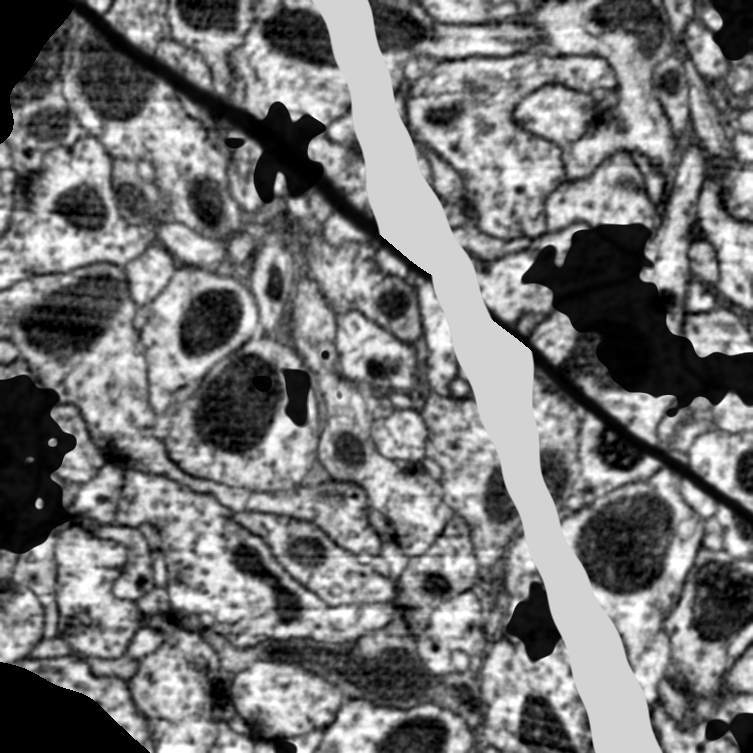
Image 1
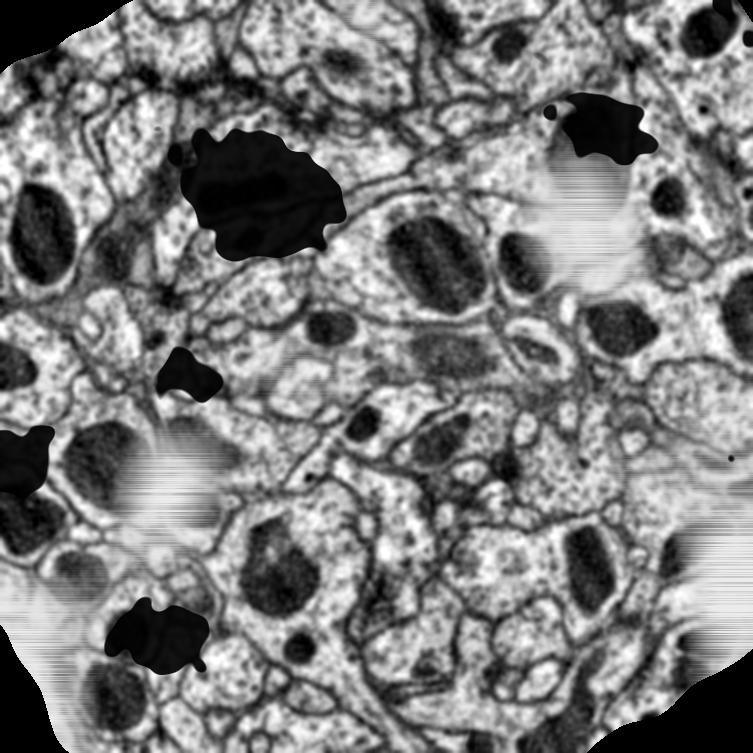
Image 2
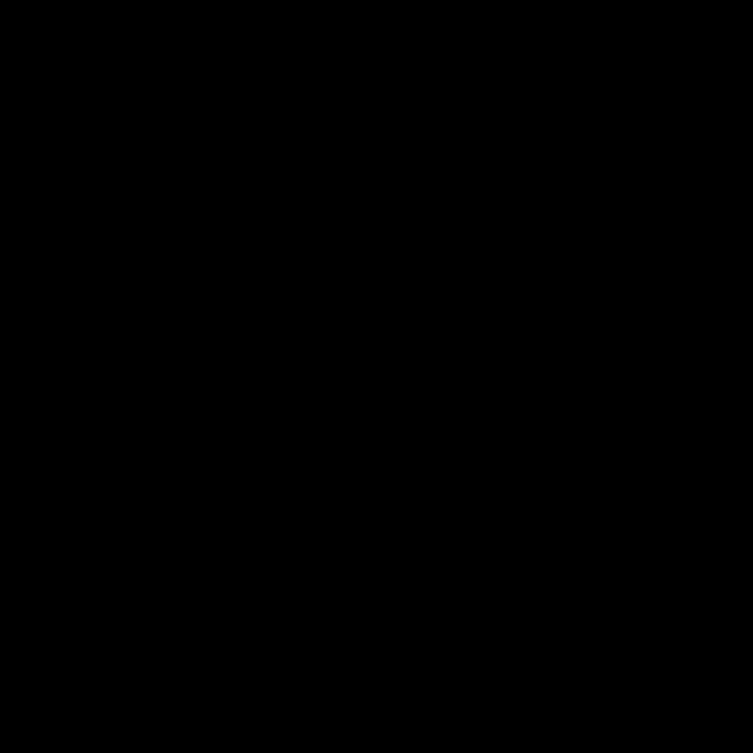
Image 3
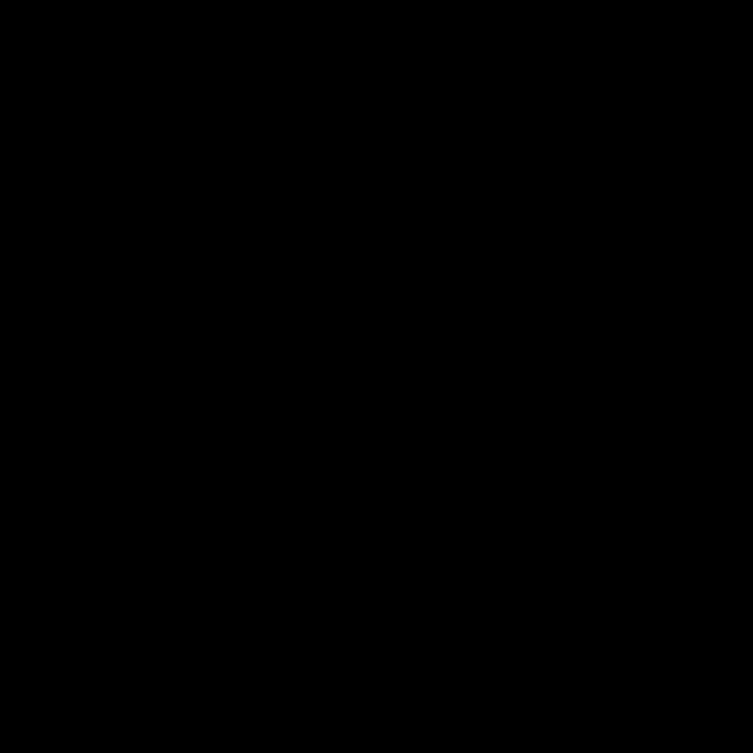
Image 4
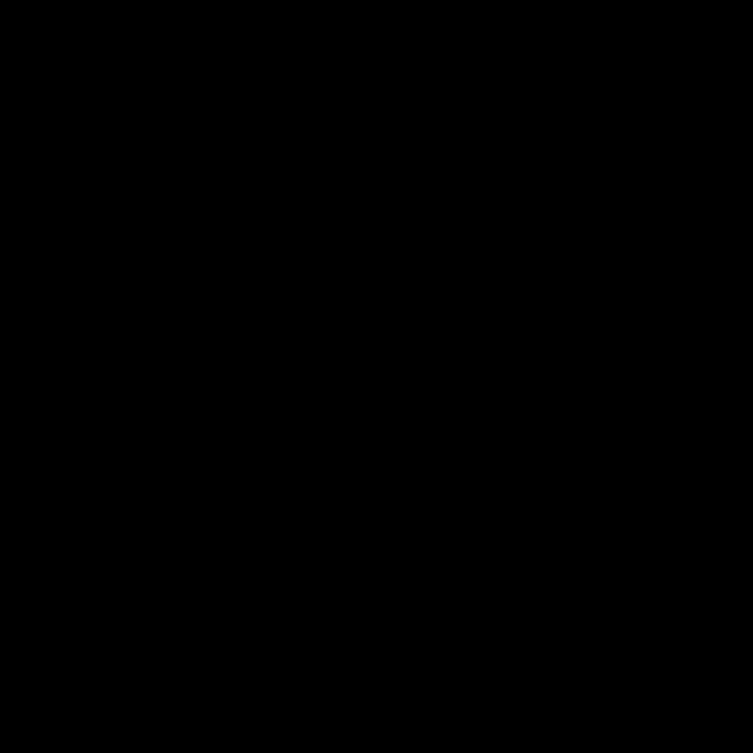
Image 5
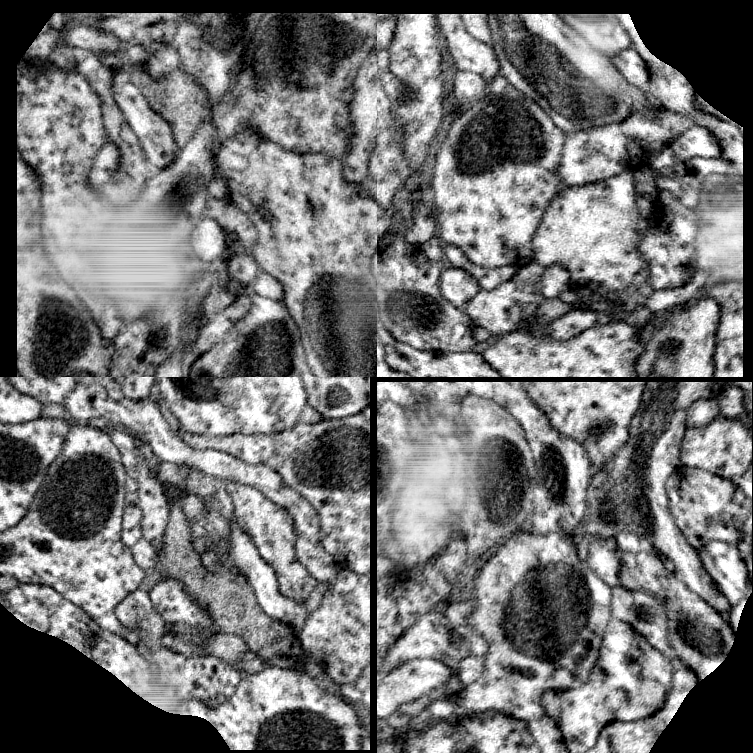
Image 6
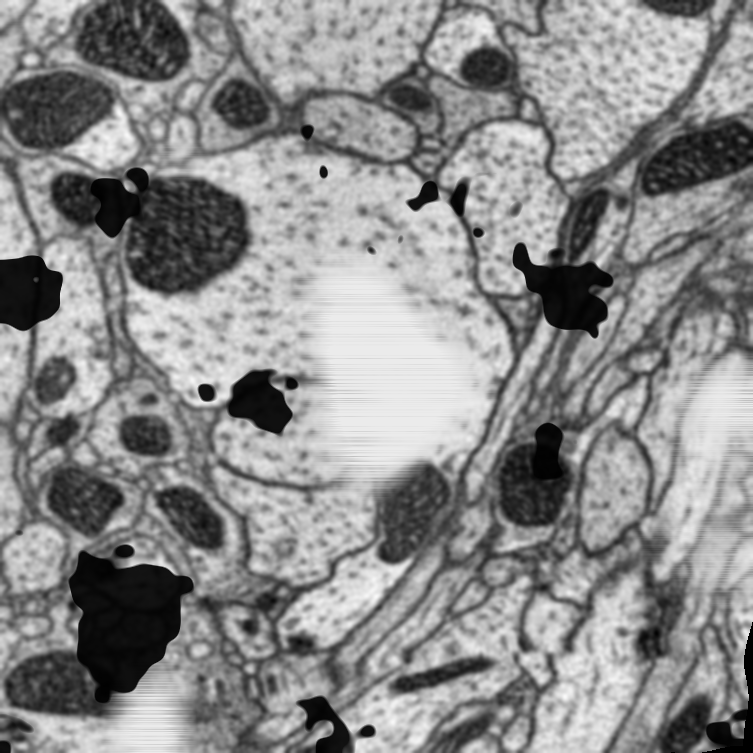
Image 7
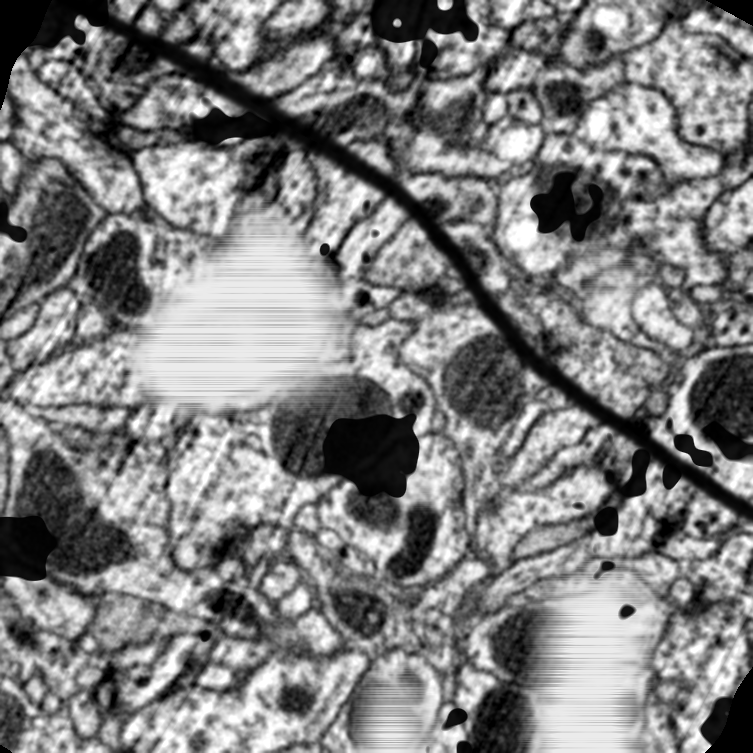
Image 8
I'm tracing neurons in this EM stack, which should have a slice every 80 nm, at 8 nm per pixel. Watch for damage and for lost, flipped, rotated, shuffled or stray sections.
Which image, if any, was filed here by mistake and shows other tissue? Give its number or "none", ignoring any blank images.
7

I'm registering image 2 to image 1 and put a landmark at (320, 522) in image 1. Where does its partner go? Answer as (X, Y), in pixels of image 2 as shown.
(270, 265)

